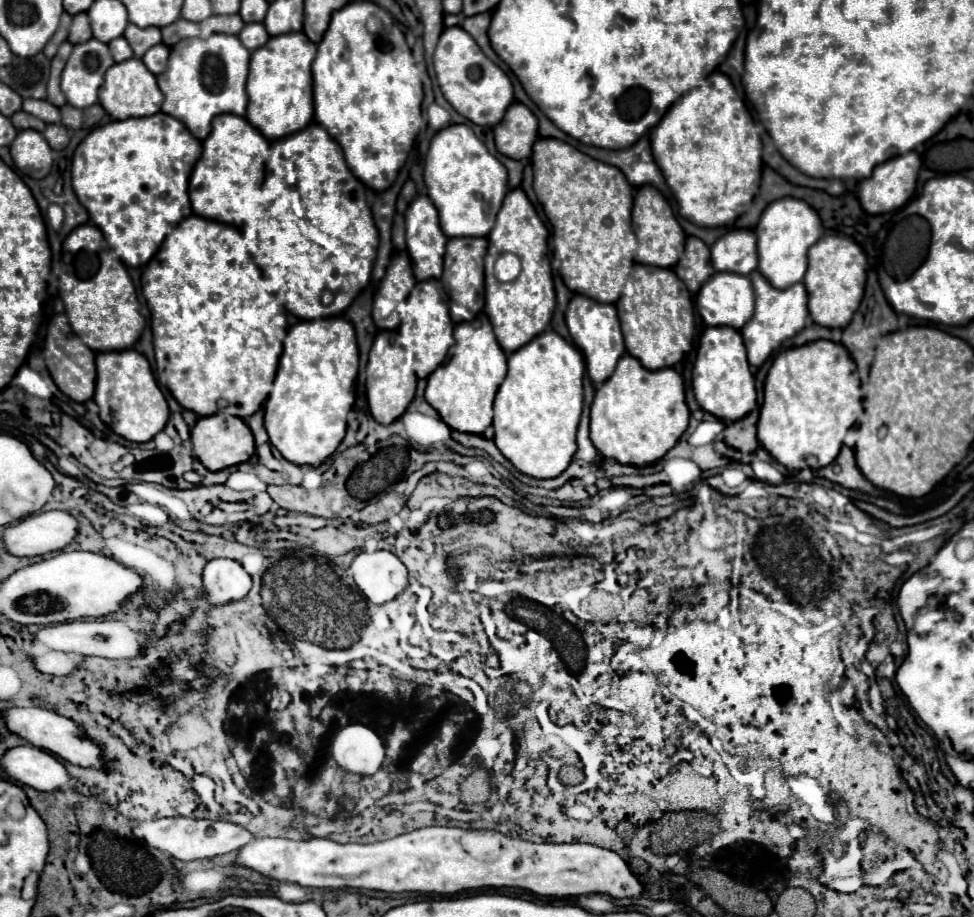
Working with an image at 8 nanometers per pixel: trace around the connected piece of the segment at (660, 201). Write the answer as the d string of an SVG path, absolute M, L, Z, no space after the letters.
M642 186L636 190L634 198L634 208L632 208L632 226L636 232L638 248L636 248L636 262L646 264L646 266L660 266L660 268L674 268L680 250L684 250L686 236L676 222L670 204L664 200L664 196L652 188L652 186Z

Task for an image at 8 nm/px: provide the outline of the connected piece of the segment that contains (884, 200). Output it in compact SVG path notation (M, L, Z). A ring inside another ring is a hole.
M908 152L896 156L872 172L870 178L862 180L860 204L868 214L884 214L904 206L914 190L920 172L920 156Z

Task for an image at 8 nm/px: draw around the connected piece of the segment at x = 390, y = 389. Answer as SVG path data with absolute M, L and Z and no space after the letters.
M382 330L369 352L368 366L366 366L366 396L368 396L368 409L378 424L392 424L398 420L416 392L416 374L414 374L414 356L406 352L396 342L396 330Z

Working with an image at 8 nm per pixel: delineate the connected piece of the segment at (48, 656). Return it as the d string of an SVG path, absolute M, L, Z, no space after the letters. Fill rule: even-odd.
M46 652L40 656L32 656L32 664L34 664L34 668L38 668L44 674L64 676L64 674L70 674L78 662L76 662L76 658L72 658L64 652Z

